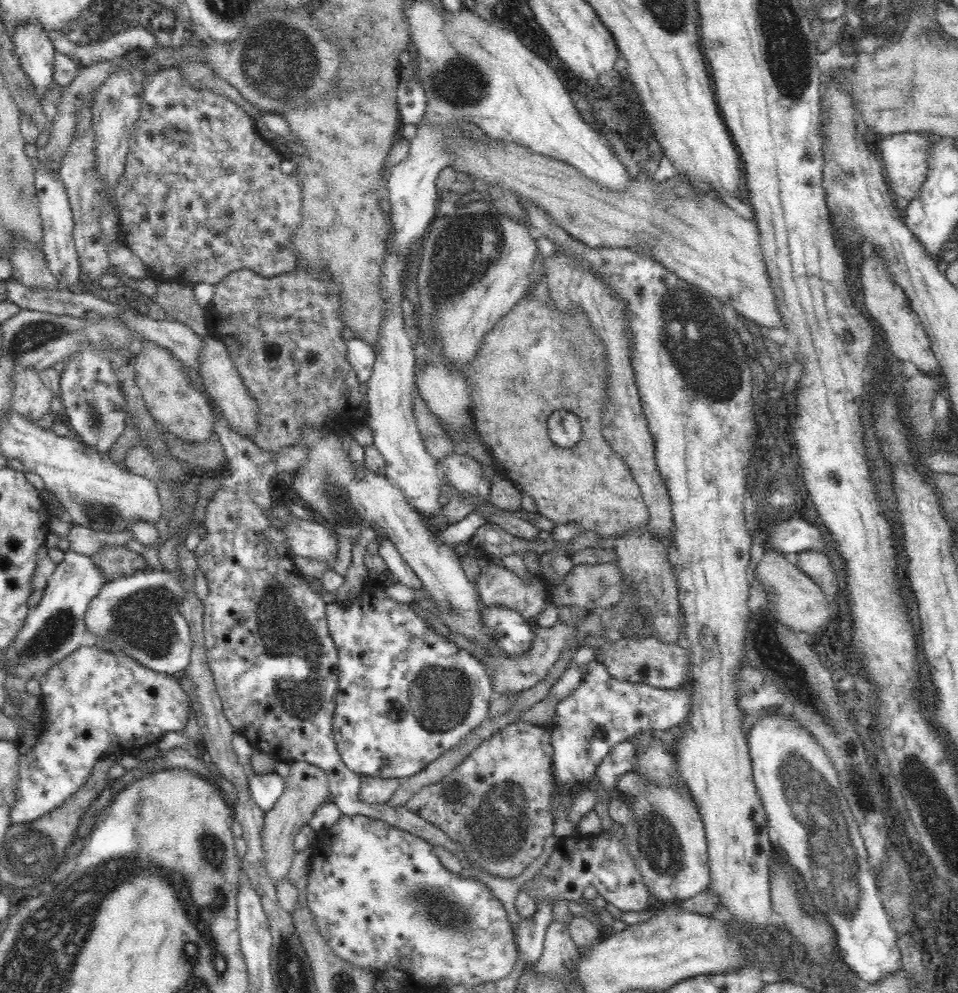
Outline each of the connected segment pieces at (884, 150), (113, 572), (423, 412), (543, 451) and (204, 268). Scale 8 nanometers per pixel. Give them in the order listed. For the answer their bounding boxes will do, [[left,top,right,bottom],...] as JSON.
[[876,132,935,202],[91,545,148,582],[413,383,453,460],[470,296,649,540],[115,66,302,285]]

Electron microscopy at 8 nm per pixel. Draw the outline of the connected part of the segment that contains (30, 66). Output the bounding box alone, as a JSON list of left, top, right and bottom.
[11,24,57,98]

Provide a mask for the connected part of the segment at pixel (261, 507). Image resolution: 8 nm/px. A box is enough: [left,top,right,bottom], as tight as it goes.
[195,403,490,874]

